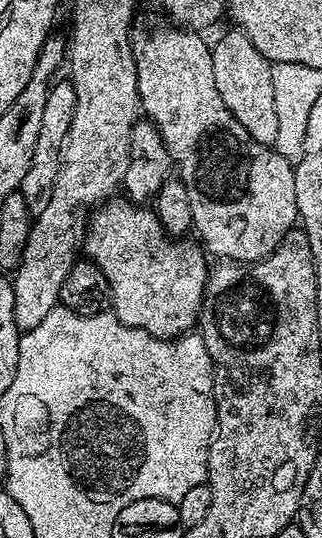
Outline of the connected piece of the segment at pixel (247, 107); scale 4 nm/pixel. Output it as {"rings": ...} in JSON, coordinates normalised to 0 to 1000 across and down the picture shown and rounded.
{"rings":[[[711,52],[711,58],[655,86],[661,125],[668,126],[668,164],[693,178],[693,193],[780,245],[789,264],[820,271],[848,271],[854,251],[866,245],[866,221],[854,210],[854,156],[848,154],[848,123],[792,89],[755,58]]]}

